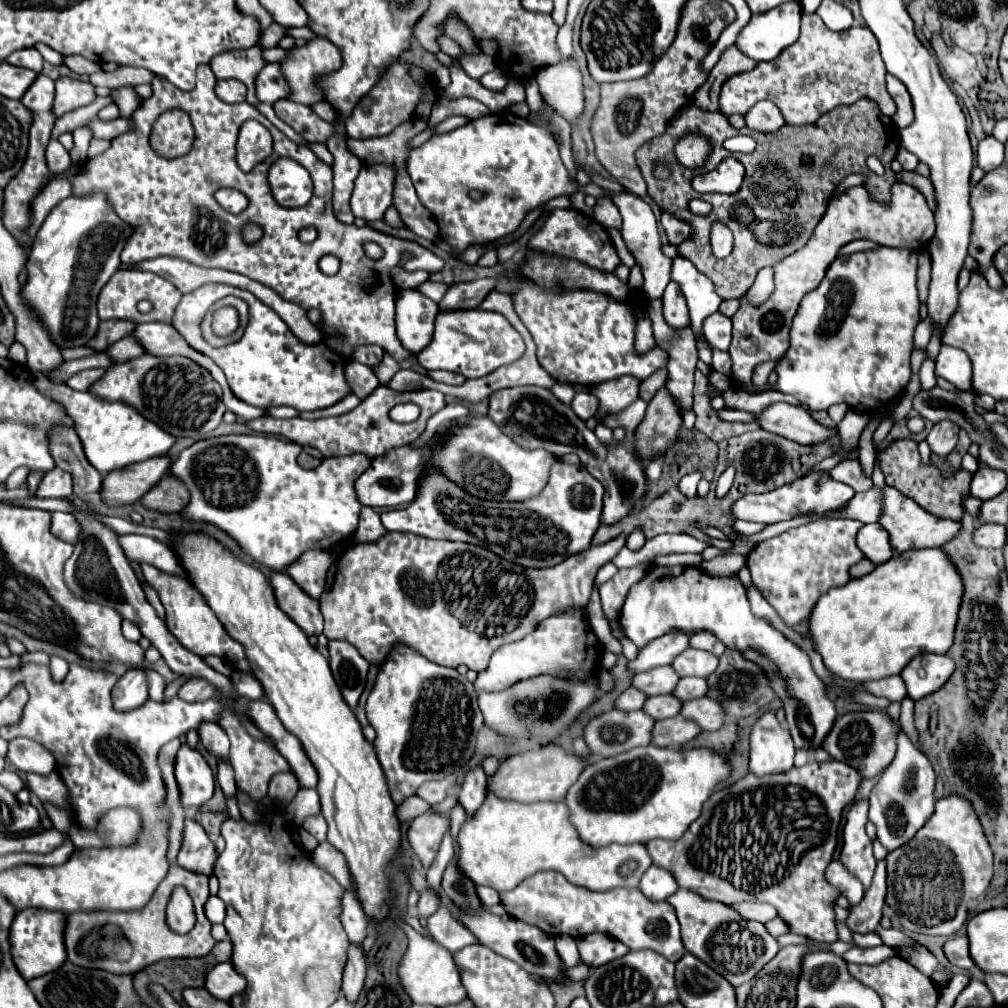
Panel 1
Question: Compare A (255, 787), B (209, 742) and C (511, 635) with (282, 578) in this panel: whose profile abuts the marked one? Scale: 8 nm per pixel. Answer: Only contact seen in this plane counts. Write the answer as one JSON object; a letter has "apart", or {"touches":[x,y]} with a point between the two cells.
{"A":"apart","B":"apart","C":{"touches":[322,615]}}

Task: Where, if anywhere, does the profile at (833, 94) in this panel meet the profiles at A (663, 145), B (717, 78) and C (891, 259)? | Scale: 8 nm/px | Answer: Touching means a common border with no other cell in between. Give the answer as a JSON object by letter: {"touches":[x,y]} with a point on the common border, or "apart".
{"A":{"touches":[842,105]},"B":{"touches":[733,76]},"C":"apart"}

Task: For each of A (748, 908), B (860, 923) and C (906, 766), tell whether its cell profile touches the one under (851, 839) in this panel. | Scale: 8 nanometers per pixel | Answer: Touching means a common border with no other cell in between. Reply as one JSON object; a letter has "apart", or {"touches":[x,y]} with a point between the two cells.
{"A":"apart","B":{"touches":[873,876]},"C":{"touches":[868,809]}}

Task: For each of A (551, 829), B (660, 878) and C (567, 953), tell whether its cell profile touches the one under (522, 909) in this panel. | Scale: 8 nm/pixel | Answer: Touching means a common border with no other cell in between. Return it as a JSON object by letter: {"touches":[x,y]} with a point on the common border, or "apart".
{"A":{"touches":[570,882]},"B":{"touches":[648,897]},"C":{"touches":[565,934]}}

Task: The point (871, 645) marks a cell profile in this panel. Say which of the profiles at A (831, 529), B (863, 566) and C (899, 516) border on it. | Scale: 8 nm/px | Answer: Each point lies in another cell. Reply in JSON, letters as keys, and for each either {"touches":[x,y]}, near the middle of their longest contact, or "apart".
{"A":{"touches":[823,594]},"B":{"touches":[865,574]},"C":{"touches":[917,548]}}

